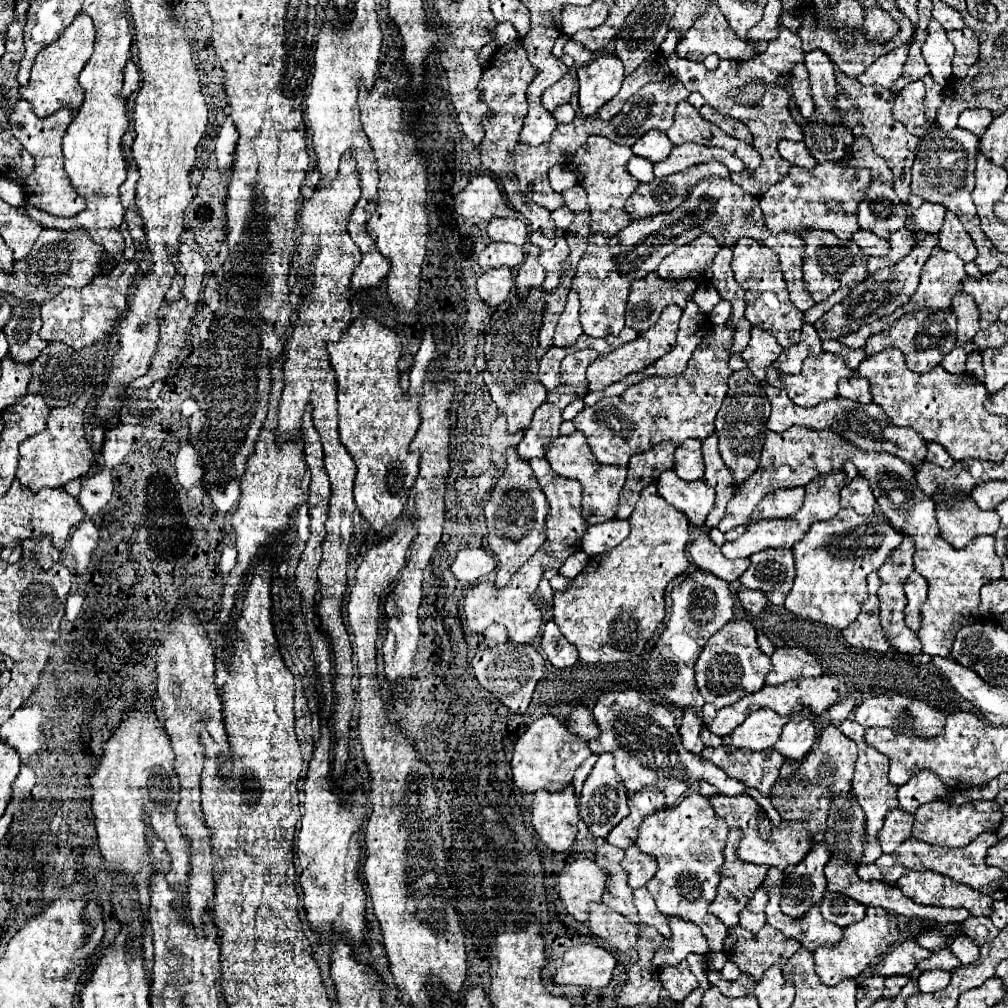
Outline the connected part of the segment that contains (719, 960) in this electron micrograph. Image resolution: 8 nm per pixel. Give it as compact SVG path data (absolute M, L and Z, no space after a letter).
M708 952L706 954L706 962L708 962L708 968L710 970L720 970L726 962L728 962L728 958L724 956L724 952Z

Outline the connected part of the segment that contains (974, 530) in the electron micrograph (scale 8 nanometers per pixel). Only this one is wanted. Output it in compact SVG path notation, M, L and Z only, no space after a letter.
M962 496L956 506L936 508L936 520L942 538L954 548L964 548L980 534L994 534L1000 528L1000 516L994 510L982 512L970 496Z

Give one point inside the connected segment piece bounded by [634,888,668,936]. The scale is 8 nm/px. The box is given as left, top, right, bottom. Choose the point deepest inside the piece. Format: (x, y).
(648, 913)

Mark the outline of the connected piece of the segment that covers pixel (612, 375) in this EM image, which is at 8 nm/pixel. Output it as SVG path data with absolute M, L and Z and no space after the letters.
M666 306L658 318L658 322L648 328L646 332L642 332L634 342L628 342L616 350L612 350L610 354L598 356L596 362L592 362L588 366L588 386L590 390L604 390L606 386L622 380L626 374L644 370L646 366L650 366L652 362L656 362L658 358L662 358L664 354L668 354L674 346L676 346L676 330L678 330L678 320L682 316L682 308L680 306Z

